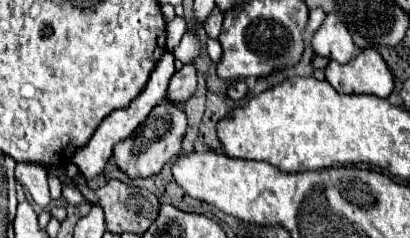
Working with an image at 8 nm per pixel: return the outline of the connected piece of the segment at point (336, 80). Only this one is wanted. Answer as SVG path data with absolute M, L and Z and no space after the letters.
M362 49L350 63L346 65L340 65L340 63L334 63L330 61L324 69L326 73L326 81L338 91L338 93L346 93L346 95L376 95L376 97L382 97L386 99L392 89L394 89L394 77L390 73L390 69L386 67L384 59L380 57L380 53L376 49Z

